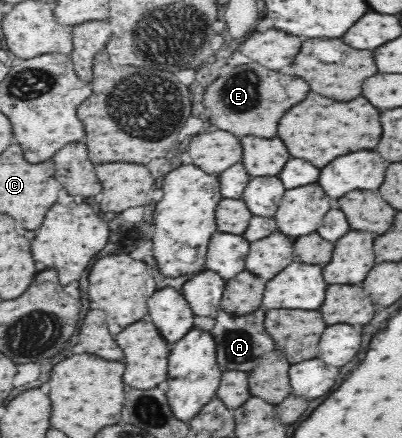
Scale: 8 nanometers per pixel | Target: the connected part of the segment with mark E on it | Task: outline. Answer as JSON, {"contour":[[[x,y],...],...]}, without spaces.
{"contour":[[[208,58],[204,70],[202,67],[196,70],[198,82],[210,84],[204,94],[204,104],[212,112],[212,122],[226,132],[232,132],[236,136],[260,136],[260,138],[274,138],[278,130],[278,120],[282,114],[298,104],[306,94],[310,92],[308,84],[298,76],[286,76],[274,70],[268,70],[256,62],[249,62],[232,68],[228,74],[224,70],[230,70],[226,64],[226,58]]]}

